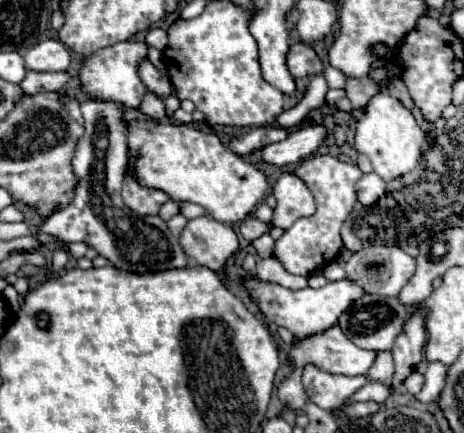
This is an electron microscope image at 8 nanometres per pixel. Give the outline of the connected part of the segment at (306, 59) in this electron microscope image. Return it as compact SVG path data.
M293 44L287 52L287 68L293 78L305 78L321 74L321 60L307 44Z

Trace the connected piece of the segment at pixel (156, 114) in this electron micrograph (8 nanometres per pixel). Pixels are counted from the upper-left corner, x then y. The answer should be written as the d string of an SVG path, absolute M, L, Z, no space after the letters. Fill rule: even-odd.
M147 92L147 94L143 96L143 102L141 102L139 110L141 110L145 116L153 118L153 120L161 120L161 118L165 118L165 116L167 116L167 114L165 114L163 98L155 96L153 92Z

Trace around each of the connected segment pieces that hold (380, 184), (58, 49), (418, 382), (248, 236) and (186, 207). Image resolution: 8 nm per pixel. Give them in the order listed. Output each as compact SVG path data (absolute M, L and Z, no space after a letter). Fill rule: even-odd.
M375 172L363 174L363 178L357 182L357 200L363 206L373 206L381 194L385 194L385 182Z
M45 40L35 44L25 54L25 68L37 72L57 72L67 70L71 62L69 50L59 40Z
M413 372L413 374L409 374L407 378L405 378L405 388L411 392L411 394L417 394L417 390L421 390L421 386L423 386L423 376L419 374L419 372Z
M249 216L245 218L241 224L239 224L239 232L243 234L243 238L247 242L253 242L255 238L259 238L263 232L269 232L271 224L263 224L261 220L257 220L255 216Z
M183 202L181 204L181 214L185 216L185 218L199 218L199 216L205 216L207 212L205 212L205 208L203 206L199 206L199 204L189 204L189 202Z

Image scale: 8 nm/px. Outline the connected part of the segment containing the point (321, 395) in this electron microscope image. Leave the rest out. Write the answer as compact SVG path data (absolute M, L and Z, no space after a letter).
M307 364L301 374L301 382L305 386L307 400L311 404L317 404L323 410L331 410L339 404L343 404L355 390L367 384L365 376L335 376L329 372L319 370L313 364Z

